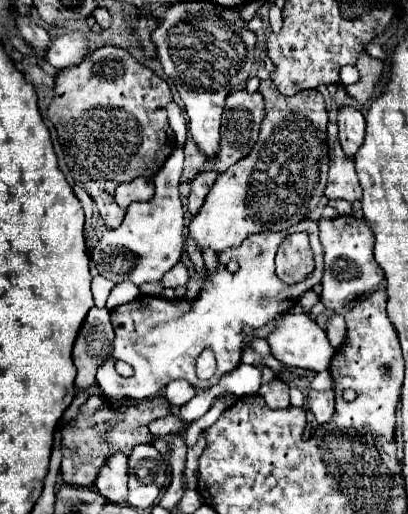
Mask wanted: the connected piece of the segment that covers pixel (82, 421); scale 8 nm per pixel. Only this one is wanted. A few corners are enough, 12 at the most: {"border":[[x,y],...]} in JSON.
{"border":[[91,395],[63,425],[61,475],[91,487],[115,453],[153,443],[165,397],[115,405]]}

